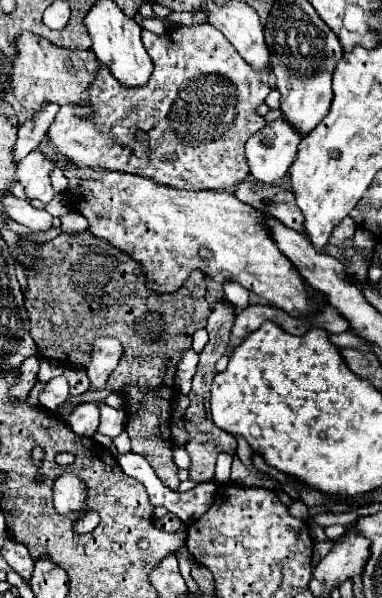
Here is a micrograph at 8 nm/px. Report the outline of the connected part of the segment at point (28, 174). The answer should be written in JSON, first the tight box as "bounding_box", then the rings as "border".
{"bounding_box":[18,149,62,205],"border":[[[40,149],[30,151],[24,159],[18,161],[18,181],[26,189],[28,199],[40,199],[44,205],[54,197],[54,187],[50,181],[50,173],[60,167],[62,161],[54,161],[44,157]]]}

